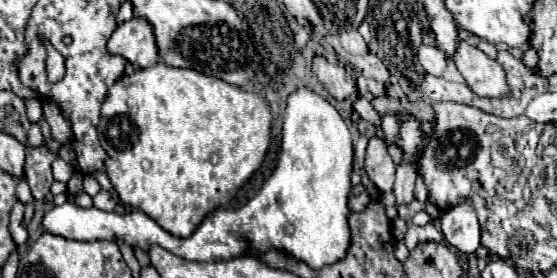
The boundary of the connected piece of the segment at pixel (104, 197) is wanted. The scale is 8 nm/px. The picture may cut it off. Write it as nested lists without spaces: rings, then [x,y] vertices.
[[[102,189],[102,191],[94,197],[93,205],[96,209],[102,209],[102,211],[114,211],[116,201],[112,201],[112,195]]]

